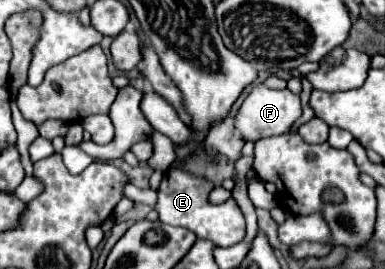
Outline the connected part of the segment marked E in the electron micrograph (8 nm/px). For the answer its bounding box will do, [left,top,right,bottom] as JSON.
[155,170,245,246]

